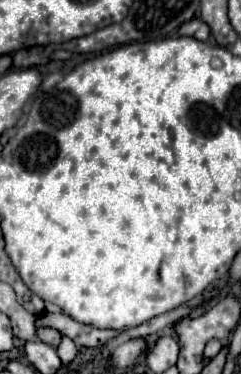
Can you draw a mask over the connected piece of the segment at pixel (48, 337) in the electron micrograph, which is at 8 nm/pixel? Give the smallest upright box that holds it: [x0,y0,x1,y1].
[37,327,61,347]

